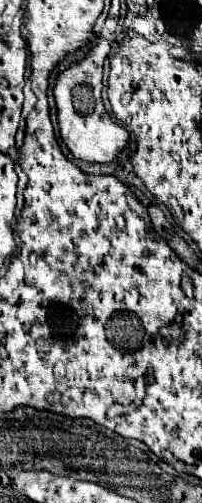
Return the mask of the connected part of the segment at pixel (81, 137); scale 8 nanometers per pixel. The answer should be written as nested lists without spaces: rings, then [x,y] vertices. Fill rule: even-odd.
[[[104,35],[98,37],[96,45],[88,51],[88,55],[82,57],[80,61],[78,59],[72,61],[68,69],[64,69],[56,77],[56,85],[54,85],[60,137],[76,159],[90,161],[90,163],[110,163],[112,159],[116,159],[118,151],[128,141],[128,131],[110,119],[100,97],[102,95],[102,63],[106,55],[110,53],[110,49],[112,49],[112,41]],[[84,85],[90,91],[80,91]]]

